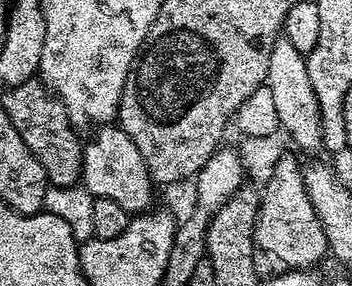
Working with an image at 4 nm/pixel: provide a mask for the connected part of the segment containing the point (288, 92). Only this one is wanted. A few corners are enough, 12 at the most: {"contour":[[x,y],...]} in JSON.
{"contour":[[278,38],[265,86],[292,146],[321,151],[306,56]]}

